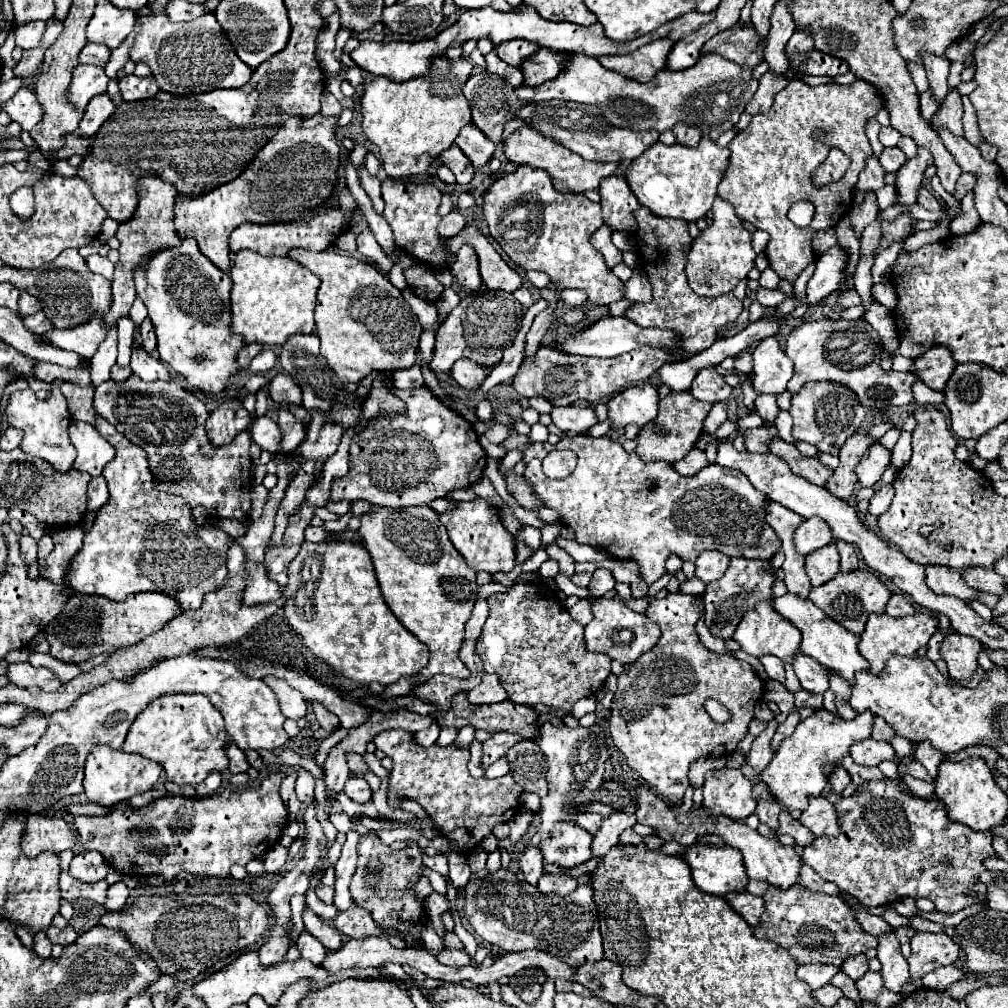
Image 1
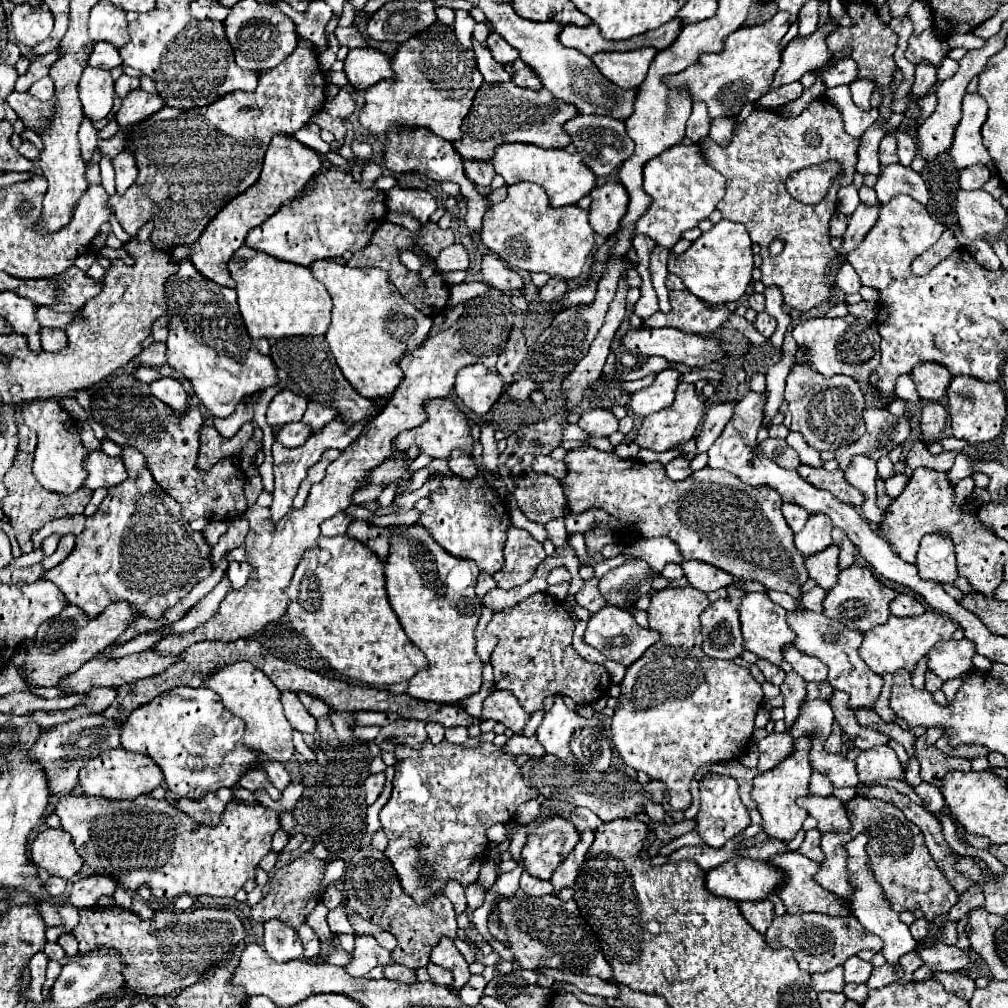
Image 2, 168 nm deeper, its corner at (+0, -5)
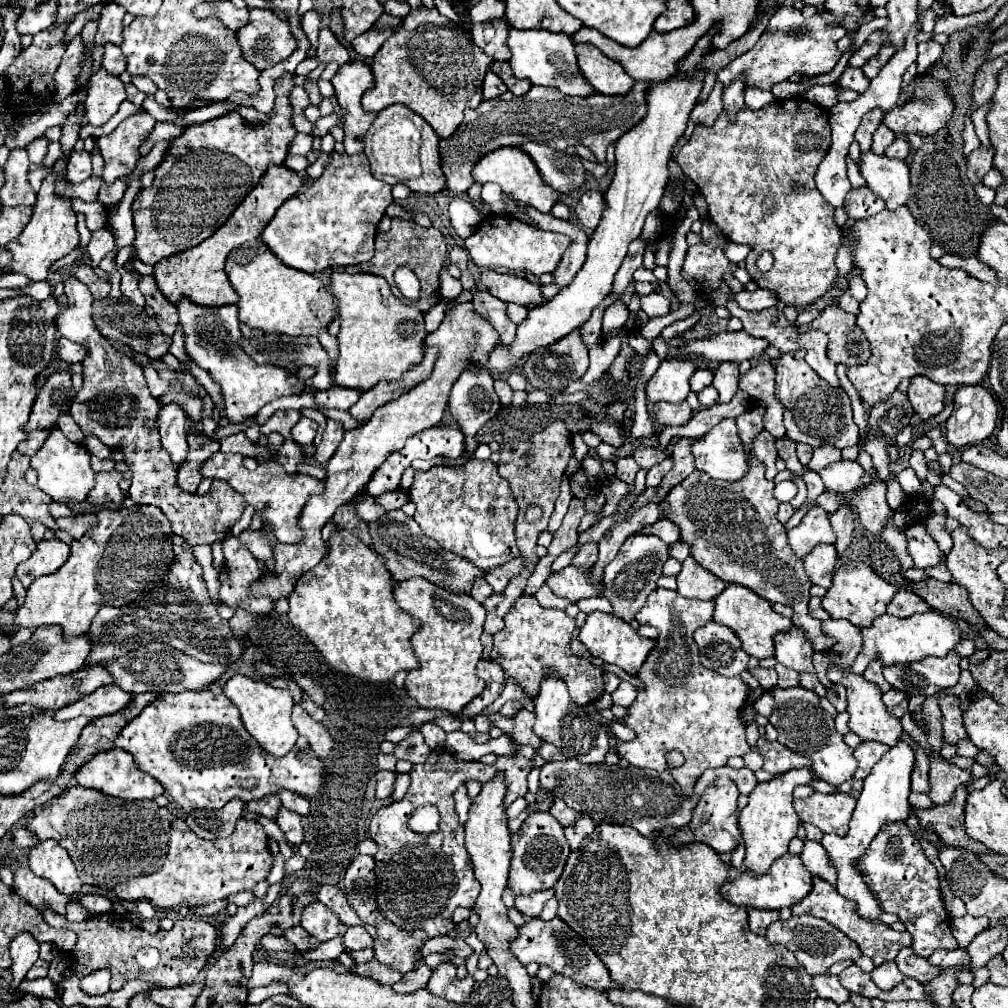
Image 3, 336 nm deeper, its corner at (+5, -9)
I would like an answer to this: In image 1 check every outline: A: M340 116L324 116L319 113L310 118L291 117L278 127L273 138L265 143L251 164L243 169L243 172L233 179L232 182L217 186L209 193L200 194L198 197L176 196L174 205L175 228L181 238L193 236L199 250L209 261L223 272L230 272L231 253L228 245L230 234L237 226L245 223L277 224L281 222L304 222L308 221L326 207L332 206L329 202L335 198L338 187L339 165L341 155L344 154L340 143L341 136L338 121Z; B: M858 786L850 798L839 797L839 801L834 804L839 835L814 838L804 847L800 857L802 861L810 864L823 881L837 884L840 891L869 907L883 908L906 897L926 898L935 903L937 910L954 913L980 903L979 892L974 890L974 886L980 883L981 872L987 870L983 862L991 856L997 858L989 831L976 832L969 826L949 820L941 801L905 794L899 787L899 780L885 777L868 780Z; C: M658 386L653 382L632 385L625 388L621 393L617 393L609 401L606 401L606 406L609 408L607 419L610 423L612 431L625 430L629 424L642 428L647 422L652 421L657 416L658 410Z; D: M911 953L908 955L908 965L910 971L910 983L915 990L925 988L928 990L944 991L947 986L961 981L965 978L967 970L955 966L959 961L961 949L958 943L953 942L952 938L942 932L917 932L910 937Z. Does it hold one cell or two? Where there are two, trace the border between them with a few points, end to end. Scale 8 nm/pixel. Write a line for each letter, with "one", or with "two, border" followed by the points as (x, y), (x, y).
A: one
B: one
C: one
D: two, border (953, 964), (940, 965), (929, 971), (921, 979), (921, 984), (924, 987)

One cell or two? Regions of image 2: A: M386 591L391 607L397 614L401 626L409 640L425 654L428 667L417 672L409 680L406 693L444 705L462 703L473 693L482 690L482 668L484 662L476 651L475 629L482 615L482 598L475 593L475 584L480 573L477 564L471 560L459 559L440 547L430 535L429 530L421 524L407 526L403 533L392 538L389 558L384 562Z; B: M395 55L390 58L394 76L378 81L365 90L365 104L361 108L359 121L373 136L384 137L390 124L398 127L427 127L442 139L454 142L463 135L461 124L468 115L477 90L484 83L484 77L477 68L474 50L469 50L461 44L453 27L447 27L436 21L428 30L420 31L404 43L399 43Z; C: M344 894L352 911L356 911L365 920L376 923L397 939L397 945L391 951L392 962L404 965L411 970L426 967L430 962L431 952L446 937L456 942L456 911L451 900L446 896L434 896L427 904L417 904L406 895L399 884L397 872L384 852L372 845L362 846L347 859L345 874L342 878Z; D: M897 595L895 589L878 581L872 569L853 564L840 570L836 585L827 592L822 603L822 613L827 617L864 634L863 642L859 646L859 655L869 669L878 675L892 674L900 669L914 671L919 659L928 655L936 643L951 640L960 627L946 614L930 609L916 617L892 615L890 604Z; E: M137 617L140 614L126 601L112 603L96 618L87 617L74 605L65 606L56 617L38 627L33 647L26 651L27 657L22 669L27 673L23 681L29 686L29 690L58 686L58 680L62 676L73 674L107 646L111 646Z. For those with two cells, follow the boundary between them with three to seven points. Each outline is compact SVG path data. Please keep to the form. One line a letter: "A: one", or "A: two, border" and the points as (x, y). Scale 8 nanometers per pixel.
A: one
B: one
C: one
D: two, border (891, 614), (884, 623), (876, 624), (864, 634)
E: one

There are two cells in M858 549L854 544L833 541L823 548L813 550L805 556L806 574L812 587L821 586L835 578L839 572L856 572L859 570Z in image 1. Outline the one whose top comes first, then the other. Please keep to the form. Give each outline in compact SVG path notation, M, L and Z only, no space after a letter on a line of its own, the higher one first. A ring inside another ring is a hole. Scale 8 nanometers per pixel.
M835 541L807 554L804 568L812 587L821 586L835 578L840 572L840 554Z
M835 541L835 544L840 554L840 571L847 574L859 570L859 551L854 544L842 541Z

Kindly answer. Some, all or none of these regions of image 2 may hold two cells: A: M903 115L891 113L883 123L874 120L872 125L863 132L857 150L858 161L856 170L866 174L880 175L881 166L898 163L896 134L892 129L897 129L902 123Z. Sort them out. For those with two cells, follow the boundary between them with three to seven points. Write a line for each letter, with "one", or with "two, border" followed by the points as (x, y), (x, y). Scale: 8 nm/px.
A: two, border (890, 133), (878, 144), (877, 154), (880, 166)

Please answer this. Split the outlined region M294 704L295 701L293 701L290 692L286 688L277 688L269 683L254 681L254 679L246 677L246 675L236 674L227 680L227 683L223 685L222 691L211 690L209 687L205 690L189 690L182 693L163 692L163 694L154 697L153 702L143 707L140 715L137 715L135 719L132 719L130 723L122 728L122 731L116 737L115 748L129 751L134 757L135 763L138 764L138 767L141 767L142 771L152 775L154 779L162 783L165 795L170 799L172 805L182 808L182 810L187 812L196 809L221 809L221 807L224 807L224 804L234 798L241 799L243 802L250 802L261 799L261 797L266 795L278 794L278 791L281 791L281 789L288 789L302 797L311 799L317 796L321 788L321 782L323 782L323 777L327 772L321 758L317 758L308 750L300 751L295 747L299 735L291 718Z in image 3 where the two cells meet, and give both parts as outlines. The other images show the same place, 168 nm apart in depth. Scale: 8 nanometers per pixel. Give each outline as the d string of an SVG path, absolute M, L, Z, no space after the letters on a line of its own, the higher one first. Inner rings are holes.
M236 674L227 680L222 691L239 712L245 732L255 739L261 749L269 755L280 757L295 748L299 737L291 718L295 701L286 688L277 688L269 683L254 681L246 675Z
M210 687L205 690L189 690L182 693L163 692L163 694L154 697L153 702L143 707L143 711L140 715L137 715L135 719L132 719L130 723L122 728L122 731L120 731L120 734L116 737L115 748L129 751L134 757L135 763L138 764L138 767L141 767L142 771L152 775L154 779L157 779L157 781L162 783L165 795L170 799L172 805L182 808L182 810L187 812L196 809L221 809L221 807L224 807L224 804L234 798L241 799L243 802L250 802L261 799L261 797L266 795L278 794L278 791L281 791L281 789L288 789L294 791L294 793L298 793L298 795L301 795L302 797L311 799L312 797L317 796L318 791L321 788L321 782L323 782L323 777L327 774L323 760L317 758L317 756L310 753L308 750L300 751L295 747L284 756L274 757L273 755L269 755L264 749L259 747L259 744L256 743L255 739L250 736L250 734L245 732L239 712L237 712L233 703L226 698L223 691L211 690Z

